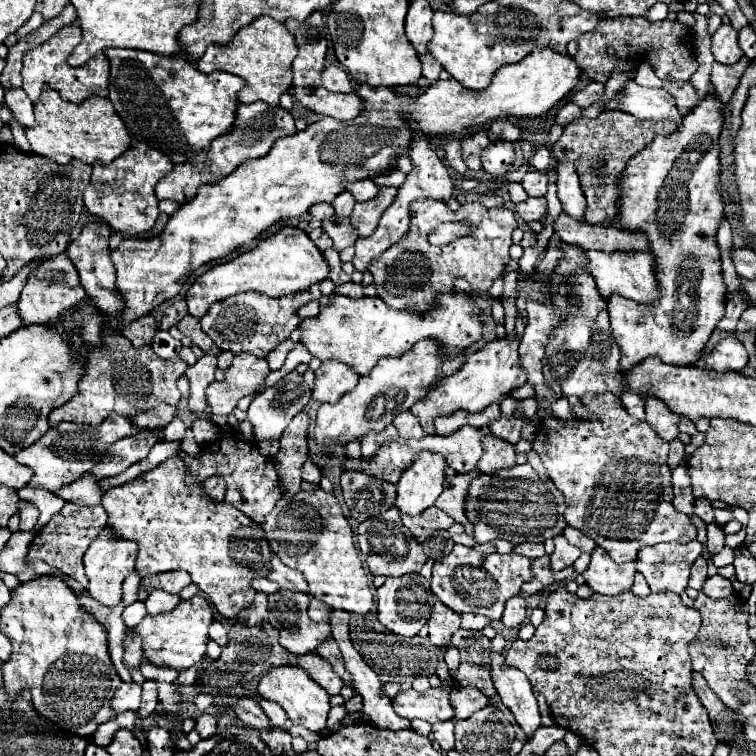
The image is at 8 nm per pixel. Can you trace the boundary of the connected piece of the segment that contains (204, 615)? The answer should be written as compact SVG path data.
M194 595L192 599L182 599L172 611L158 613L158 615L146 615L144 621L128 631L130 635L140 635L144 645L144 657L150 659L150 663L158 667L174 667L178 673L184 669L196 665L204 653L206 653L206 641L208 641L208 625L214 621L214 611L210 603Z

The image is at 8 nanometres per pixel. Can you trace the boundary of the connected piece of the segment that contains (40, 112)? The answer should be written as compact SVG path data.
M44 87L42 97L34 103L36 125L26 129L26 137L36 155L50 157L60 165L66 165L74 159L88 165L94 163L112 163L130 147L130 135L118 113L114 111L108 97L90 97L82 105L66 103L60 99L58 91Z

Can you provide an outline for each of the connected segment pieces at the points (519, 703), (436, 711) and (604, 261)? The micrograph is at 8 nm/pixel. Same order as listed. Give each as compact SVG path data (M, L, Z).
M496 635L490 645L492 645L492 679L498 695L502 697L502 703L514 713L524 733L536 733L542 727L542 723L538 701L534 697L530 681L522 671L508 667L500 657L500 651L506 645L506 639L502 635Z
M438 687L438 689L428 689L424 695L408 689L400 691L394 699L394 711L406 719L424 719L428 723L436 721L448 721L454 717L452 705L448 701L448 691Z
M586 251L586 271L596 281L598 291L604 295L622 295L640 303L654 303L660 299L658 277L656 277L656 259L652 253L602 253L602 251Z

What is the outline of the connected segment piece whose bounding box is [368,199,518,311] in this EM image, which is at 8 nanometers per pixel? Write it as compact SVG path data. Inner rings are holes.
M418 201L412 203L412 223L404 239L394 243L384 251L368 271L374 275L376 295L384 299L392 309L416 307L418 311L428 311L438 293L454 291L454 279L464 277L474 289L486 293L496 277L502 275L510 263L508 249L512 245L512 231L518 227L516 217L506 207L486 209L482 203L464 203L460 211L450 211L442 201ZM446 221L458 221L470 227L470 233L454 239L448 245L430 245L428 233Z

